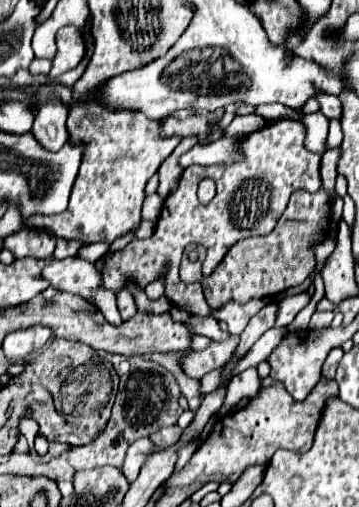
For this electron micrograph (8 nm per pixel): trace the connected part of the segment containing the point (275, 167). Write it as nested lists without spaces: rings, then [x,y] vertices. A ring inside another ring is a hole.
[[[289,119],[289,121],[281,121],[277,127],[263,127],[247,135],[247,139],[241,145],[245,155],[241,161],[235,161],[231,165],[187,167],[181,175],[177,191],[173,191],[173,199],[169,195],[163,203],[155,233],[149,239],[135,237],[125,249],[107,253],[105,265],[101,269],[105,289],[117,293],[129,281],[133,281],[139,289],[145,289],[145,285],[159,275],[159,269],[165,265],[165,261],[169,261],[171,267],[165,277],[165,297],[173,305],[185,307],[191,315],[201,315],[201,317],[209,315],[209,317],[215,317],[217,321],[225,321],[227,331],[231,335],[239,335],[257,311],[271,300],[265,297],[244,304],[231,301],[230,308],[213,311],[205,301],[201,283],[183,283],[179,279],[181,253],[187,243],[205,245],[207,259],[203,261],[203,275],[209,275],[237,241],[253,235],[271,233],[277,219],[287,209],[287,203],[293,191],[309,189],[309,193],[315,193],[321,187],[319,157],[317,153],[309,153],[303,147],[303,141],[305,141],[303,125],[295,119]],[[205,177],[211,177],[217,185],[217,195],[207,205],[199,203],[197,193],[193,193],[197,191],[197,183]]]

